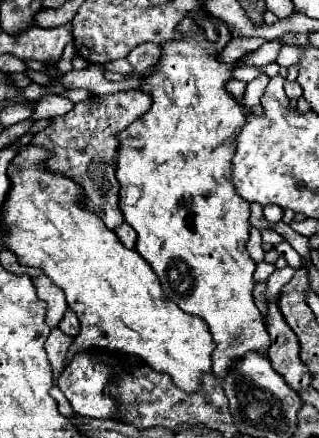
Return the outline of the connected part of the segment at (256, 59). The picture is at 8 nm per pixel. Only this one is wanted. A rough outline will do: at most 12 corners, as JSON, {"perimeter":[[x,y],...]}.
{"perimeter":[[281,39],[267,41],[245,55],[247,65],[269,65],[283,47]]}

